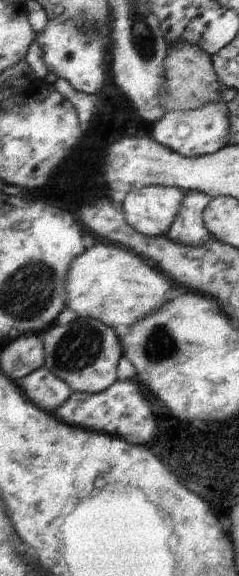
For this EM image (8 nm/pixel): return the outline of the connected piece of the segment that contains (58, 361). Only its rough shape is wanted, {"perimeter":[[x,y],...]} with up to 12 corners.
{"perimeter":[[78,317],[38,335],[44,367],[72,391],[118,380],[112,327]]}

